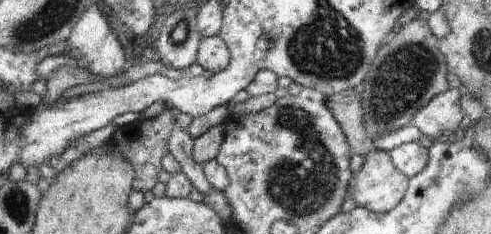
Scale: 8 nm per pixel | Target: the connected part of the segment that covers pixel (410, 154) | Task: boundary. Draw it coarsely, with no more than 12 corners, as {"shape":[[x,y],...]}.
{"shape":[[407,143],[389,152],[409,178],[429,165],[430,149]]}

